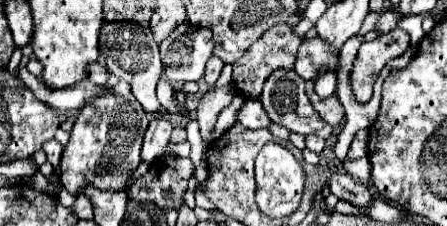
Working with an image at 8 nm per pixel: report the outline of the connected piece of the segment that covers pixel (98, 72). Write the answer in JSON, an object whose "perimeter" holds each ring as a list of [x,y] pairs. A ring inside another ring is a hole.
{"perimeter":[[[103,64],[89,66],[89,70],[87,70],[87,78],[89,78],[93,84],[97,84],[97,86],[105,86],[107,80],[109,80],[109,72],[107,72],[107,68],[105,68]]]}

